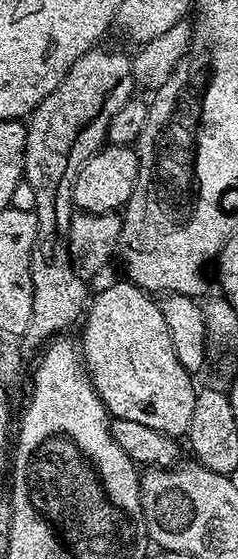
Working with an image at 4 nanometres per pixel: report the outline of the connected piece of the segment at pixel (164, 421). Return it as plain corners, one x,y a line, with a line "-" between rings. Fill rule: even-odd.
113,282
94,298
92,295
84,322
85,332
83,340
81,339
83,361
91,375
93,389
101,397
101,402
110,415
113,418
147,424
147,428
155,428
159,432
170,434
172,438
180,439
188,435
191,412
195,412
197,390
193,386
194,379
185,371
183,364
179,364
179,356
175,356
171,332
167,332
167,320
163,320
160,305
134,282

